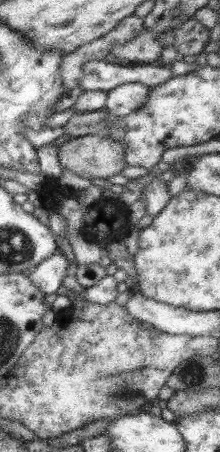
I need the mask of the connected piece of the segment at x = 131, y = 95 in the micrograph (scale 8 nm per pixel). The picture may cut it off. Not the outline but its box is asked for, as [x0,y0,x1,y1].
[102,83,150,116]

